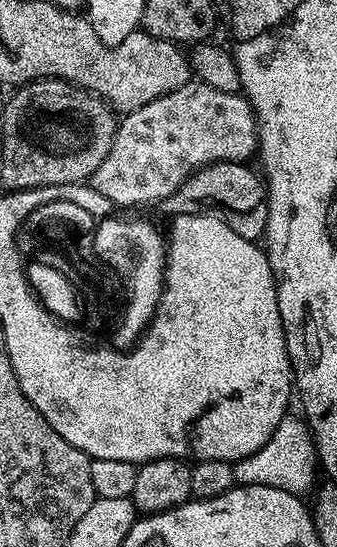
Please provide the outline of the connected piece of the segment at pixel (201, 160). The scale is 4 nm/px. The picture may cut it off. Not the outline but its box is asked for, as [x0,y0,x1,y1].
[88,81,258,207]

